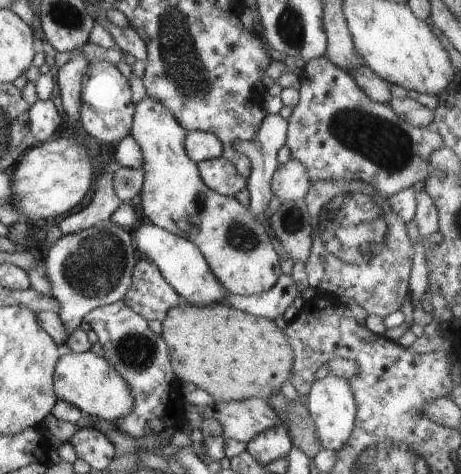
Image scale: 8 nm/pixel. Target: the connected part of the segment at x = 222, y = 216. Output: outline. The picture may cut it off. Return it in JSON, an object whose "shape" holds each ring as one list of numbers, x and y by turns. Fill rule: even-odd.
{"shape":[[146,97,135,106,130,135,143,152,143,185,140,210,157,227,180,235,195,244,207,260,214,276,233,295,249,297,269,291,281,275,280,257,270,241,265,226,244,207,236,197,227,197,208,188,198,172,195,163,186,152,187,130,180,126,167,106,152,97],[176,222,188,222,188,230,176,229]]}

